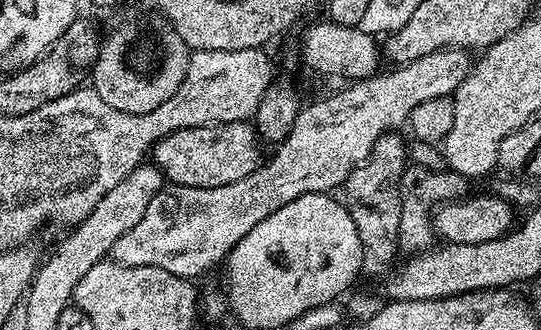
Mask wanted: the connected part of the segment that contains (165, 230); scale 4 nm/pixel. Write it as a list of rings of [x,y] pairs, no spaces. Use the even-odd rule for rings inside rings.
[[[444,49],[442,51],[434,51],[420,59],[413,59],[410,63],[405,63],[396,66],[395,71],[384,70],[382,73],[376,73],[369,79],[360,79],[352,82],[344,91],[339,91],[336,95],[327,95],[324,99],[319,99],[316,103],[300,106],[299,116],[293,121],[293,129],[287,138],[282,143],[274,148],[275,156],[268,161],[267,167],[263,165],[256,166],[255,171],[249,177],[245,177],[236,183],[229,185],[217,185],[216,187],[176,187],[174,185],[164,186],[162,191],[159,191],[153,197],[153,201],[149,201],[149,205],[145,209],[145,217],[141,217],[141,221],[137,221],[137,225],[133,225],[133,229],[129,229],[129,233],[125,233],[122,237],[117,237],[117,245],[113,245],[110,258],[114,262],[125,265],[126,267],[156,267],[157,269],[165,269],[165,273],[173,273],[182,279],[198,280],[198,275],[203,275],[210,269],[214,263],[222,264],[226,260],[227,255],[231,252],[237,241],[241,241],[241,237],[245,237],[245,233],[249,233],[249,229],[253,229],[253,225],[261,225],[261,221],[265,221],[265,217],[269,217],[273,213],[277,213],[277,209],[281,209],[281,205],[289,205],[289,201],[297,201],[297,197],[305,197],[306,195],[322,195],[331,193],[342,188],[343,183],[349,177],[349,173],[353,168],[365,162],[373,145],[385,133],[394,132],[399,129],[399,126],[406,124],[411,118],[413,109],[417,109],[417,105],[421,105],[421,101],[430,101],[433,97],[451,97],[454,96],[456,89],[461,85],[461,81],[467,79],[467,75],[473,66],[473,59],[466,50],[463,49]]]

